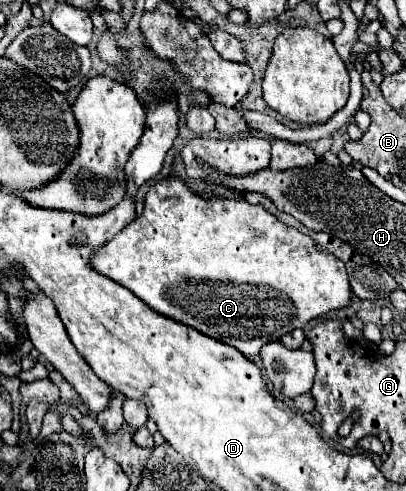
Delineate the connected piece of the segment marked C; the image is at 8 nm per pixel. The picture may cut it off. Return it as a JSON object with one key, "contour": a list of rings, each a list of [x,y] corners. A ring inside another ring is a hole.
{"contour":[[[168,176],[148,190],[146,202],[144,202],[144,212],[132,224],[128,224],[122,232],[118,232],[108,244],[100,246],[92,256],[92,264],[100,274],[104,274],[104,276],[116,280],[118,284],[126,286],[130,292],[134,292],[142,302],[146,302],[156,312],[160,312],[168,318],[174,318],[174,320],[178,320],[186,326],[192,326],[198,332],[202,332],[210,338],[216,338],[216,340],[220,340],[228,346],[234,346],[246,358],[258,356],[258,352],[264,344],[268,344],[272,340],[278,340],[280,336],[284,336],[284,334],[288,334],[296,328],[304,328],[314,318],[318,318],[322,314],[328,314],[332,310],[342,310],[342,308],[350,306],[352,296],[354,296],[352,288],[350,288],[350,282],[348,282],[348,276],[346,276],[344,262],[338,260],[334,254],[324,252],[324,248],[320,248],[310,236],[298,232],[296,228],[284,226],[270,212],[266,212],[260,204],[252,206],[252,204],[248,204],[246,200],[240,200],[240,198],[236,198],[236,200],[234,198],[208,198],[206,200],[206,198],[190,192],[190,188],[178,176]]]}

